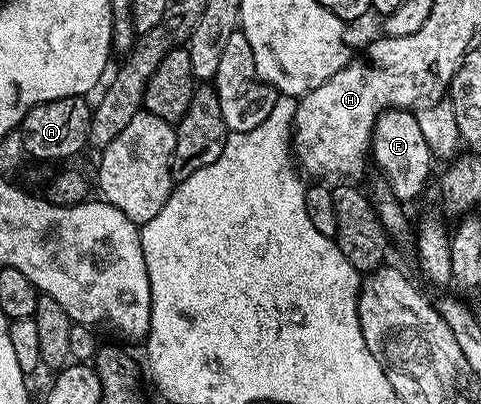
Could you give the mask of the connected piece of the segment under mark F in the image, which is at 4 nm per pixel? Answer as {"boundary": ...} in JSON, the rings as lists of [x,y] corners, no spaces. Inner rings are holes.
{"boundary":[[[390,109],[378,117],[373,130],[371,159],[377,162],[389,182],[388,190],[399,201],[417,199],[424,193],[425,182],[429,179],[429,166],[435,163],[435,156],[419,129],[419,121],[409,109]]]}

